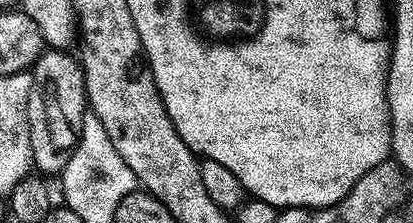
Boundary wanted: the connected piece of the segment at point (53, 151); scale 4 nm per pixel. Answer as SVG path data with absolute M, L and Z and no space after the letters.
M46 48L34 62L30 75L32 76L32 92L28 92L28 124L32 136L33 169L42 176L51 176L50 174L58 176L68 164L68 160L77 146L78 138L81 136L82 121L88 111L86 81L82 64L75 55L73 58L66 50Z

